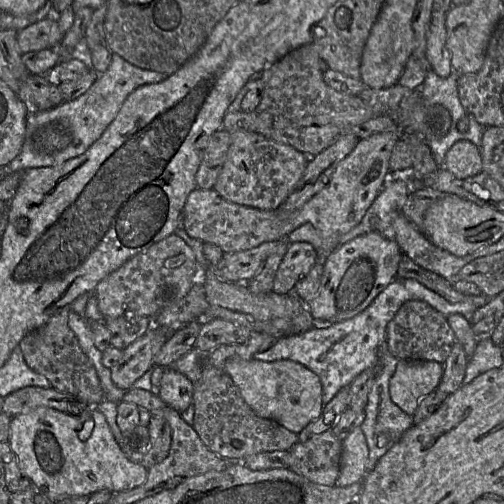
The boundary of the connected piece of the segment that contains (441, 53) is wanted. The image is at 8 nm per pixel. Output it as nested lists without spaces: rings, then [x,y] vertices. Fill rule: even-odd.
[[[432,11],[426,45],[428,68],[442,78],[447,78],[454,71],[451,66],[451,55],[446,47],[446,14]]]

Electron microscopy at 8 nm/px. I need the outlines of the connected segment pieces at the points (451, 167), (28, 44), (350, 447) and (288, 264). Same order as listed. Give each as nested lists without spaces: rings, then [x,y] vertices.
[[[469,140],[455,142],[446,153],[443,168],[459,179],[475,176],[483,170],[479,148]]]
[[[48,17],[17,31],[17,42],[22,53],[52,48],[65,34],[56,20]]]
[[[358,427],[342,441],[340,470],[334,485],[346,487],[363,481],[367,460],[367,442],[362,430]]]
[[[290,243],[277,269],[272,291],[277,294],[294,293],[296,283],[308,274],[316,262],[317,252],[311,244]]]

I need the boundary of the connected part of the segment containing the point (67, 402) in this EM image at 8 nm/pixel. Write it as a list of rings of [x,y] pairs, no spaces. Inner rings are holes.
[[[25,387],[4,398],[2,412],[14,417],[38,407],[53,408],[72,416],[79,416],[88,406],[71,394],[54,388]]]

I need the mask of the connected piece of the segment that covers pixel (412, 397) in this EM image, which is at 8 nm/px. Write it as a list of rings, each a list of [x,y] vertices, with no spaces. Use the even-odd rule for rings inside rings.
[[[399,360],[389,381],[391,400],[403,412],[414,415],[420,401],[438,388],[443,365],[430,360]]]

